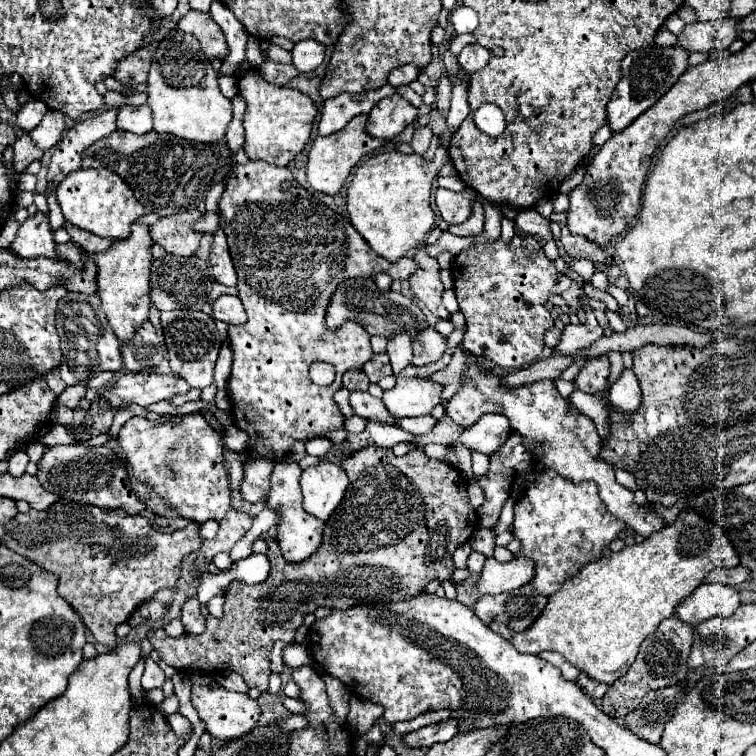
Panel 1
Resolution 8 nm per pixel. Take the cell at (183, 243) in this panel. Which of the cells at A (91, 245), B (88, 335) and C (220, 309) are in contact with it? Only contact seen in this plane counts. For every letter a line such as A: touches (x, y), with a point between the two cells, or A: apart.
A: apart
B: apart
C: apart

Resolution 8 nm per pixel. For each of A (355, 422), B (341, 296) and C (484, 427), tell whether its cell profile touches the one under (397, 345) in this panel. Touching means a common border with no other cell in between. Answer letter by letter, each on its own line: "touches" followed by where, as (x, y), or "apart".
A: apart
B: touches (402, 332)
C: apart

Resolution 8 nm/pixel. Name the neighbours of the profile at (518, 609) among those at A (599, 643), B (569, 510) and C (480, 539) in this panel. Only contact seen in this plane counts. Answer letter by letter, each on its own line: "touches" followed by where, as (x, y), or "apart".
A: touches (533, 621)
B: touches (536, 591)
C: apart

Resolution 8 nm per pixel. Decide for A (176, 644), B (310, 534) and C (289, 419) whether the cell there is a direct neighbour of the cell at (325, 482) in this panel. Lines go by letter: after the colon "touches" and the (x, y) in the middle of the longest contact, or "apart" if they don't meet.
A: touches (344, 494)
B: touches (302, 504)
C: apart

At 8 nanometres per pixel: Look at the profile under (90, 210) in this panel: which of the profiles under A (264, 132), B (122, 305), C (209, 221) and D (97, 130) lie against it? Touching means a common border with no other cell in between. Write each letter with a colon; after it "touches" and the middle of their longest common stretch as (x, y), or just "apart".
A: apart
B: touches (128, 236)
C: apart
D: touches (66, 175)

